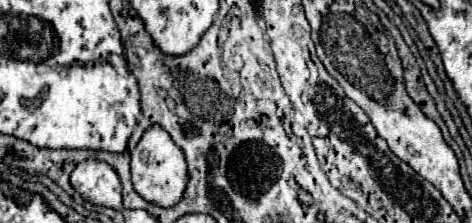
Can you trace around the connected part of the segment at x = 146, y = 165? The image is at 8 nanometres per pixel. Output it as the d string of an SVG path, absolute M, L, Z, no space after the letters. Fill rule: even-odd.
M153 125L139 141L139 145L131 151L131 177L133 187L141 197L153 201L155 205L175 205L181 199L185 189L187 165L181 149L173 143L169 133L165 133L159 125Z

